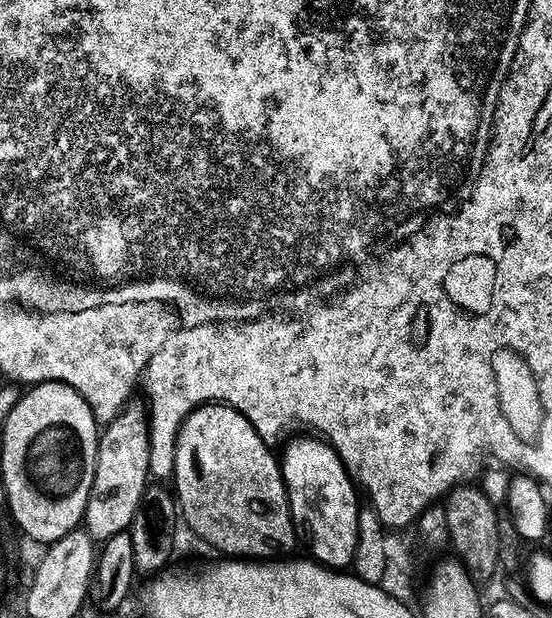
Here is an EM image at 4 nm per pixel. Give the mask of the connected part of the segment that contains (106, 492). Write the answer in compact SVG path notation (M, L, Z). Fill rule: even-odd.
M130 404L108 424L100 436L97 471L93 491L84 517L87 532L97 543L106 543L115 535L130 530L138 520L151 485L151 433L149 413L144 404Z

